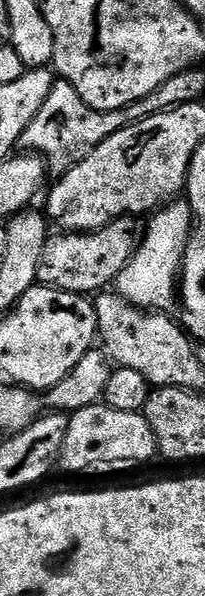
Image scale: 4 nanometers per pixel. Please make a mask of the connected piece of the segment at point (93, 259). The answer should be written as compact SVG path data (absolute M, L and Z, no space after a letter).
M123 216L99 232L65 232L49 235L42 262L38 262L38 281L45 288L57 288L81 294L99 294L115 285L118 274L130 262L138 247L137 221Z

